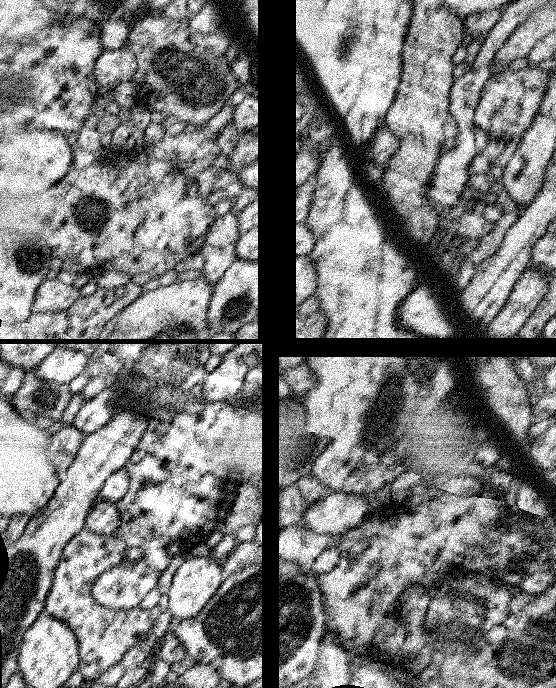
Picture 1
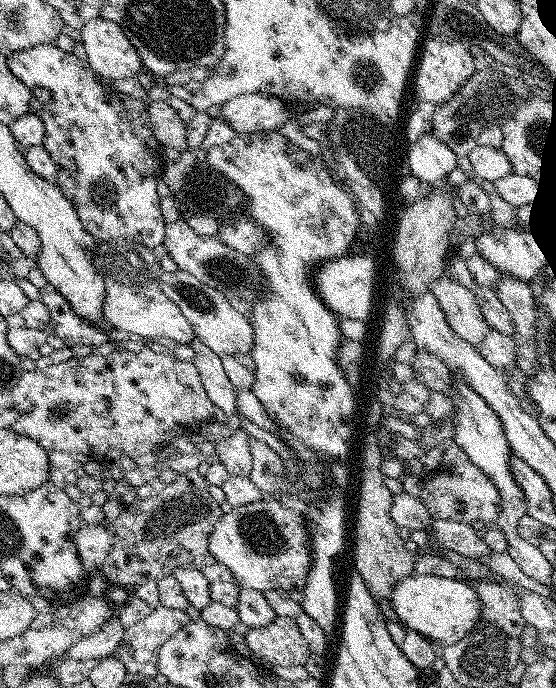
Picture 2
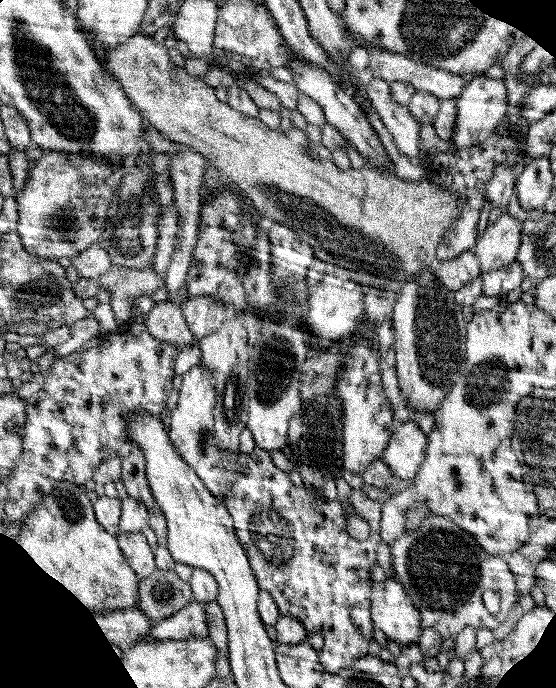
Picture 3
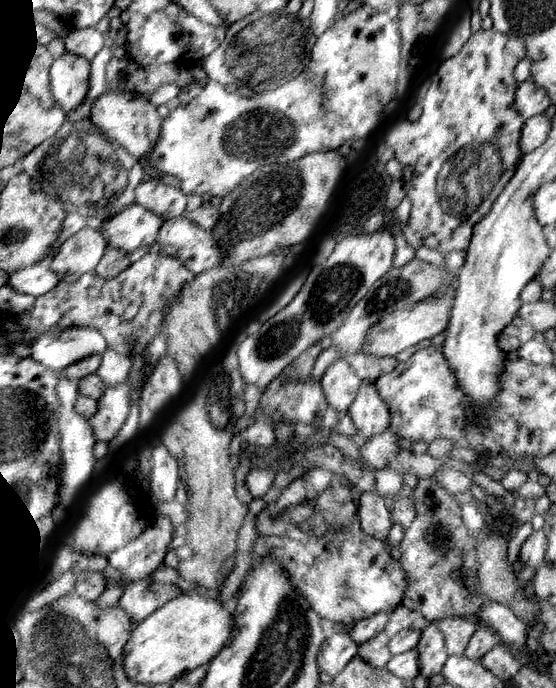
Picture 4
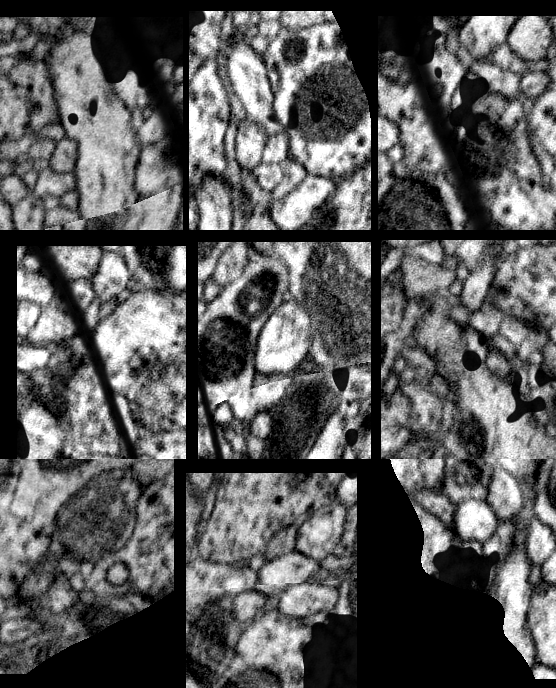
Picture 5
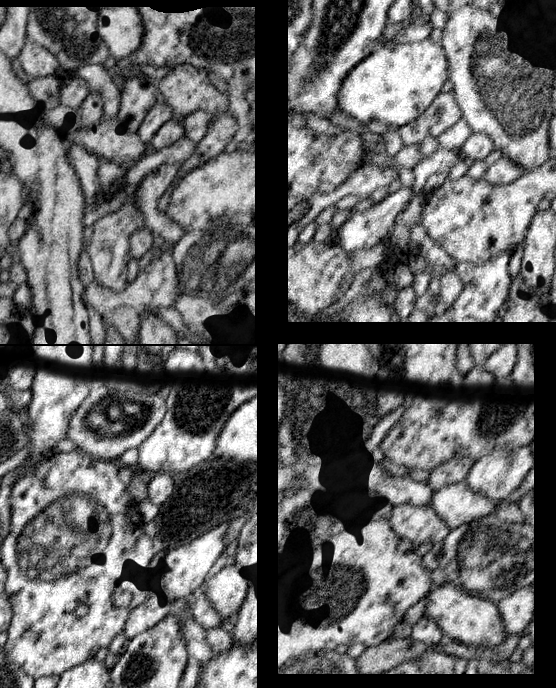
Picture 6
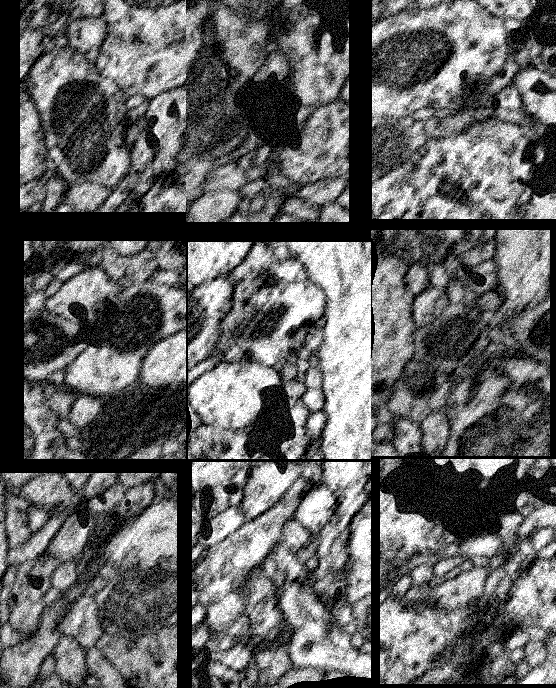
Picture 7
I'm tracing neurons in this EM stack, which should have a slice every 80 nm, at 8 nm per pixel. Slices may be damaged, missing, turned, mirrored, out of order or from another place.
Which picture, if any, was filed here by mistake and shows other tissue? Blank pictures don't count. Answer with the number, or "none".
none

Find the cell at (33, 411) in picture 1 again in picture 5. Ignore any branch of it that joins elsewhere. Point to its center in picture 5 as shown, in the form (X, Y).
(465, 477)

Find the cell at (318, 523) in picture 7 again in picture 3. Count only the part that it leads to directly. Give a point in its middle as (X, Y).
(404, 453)

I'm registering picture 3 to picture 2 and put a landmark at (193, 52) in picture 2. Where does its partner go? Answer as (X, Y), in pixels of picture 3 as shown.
(428, 541)

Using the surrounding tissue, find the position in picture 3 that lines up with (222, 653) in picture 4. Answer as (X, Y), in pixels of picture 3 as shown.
(69, 30)

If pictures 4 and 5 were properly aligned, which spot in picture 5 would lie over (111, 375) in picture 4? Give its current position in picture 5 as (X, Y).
(262, 195)

